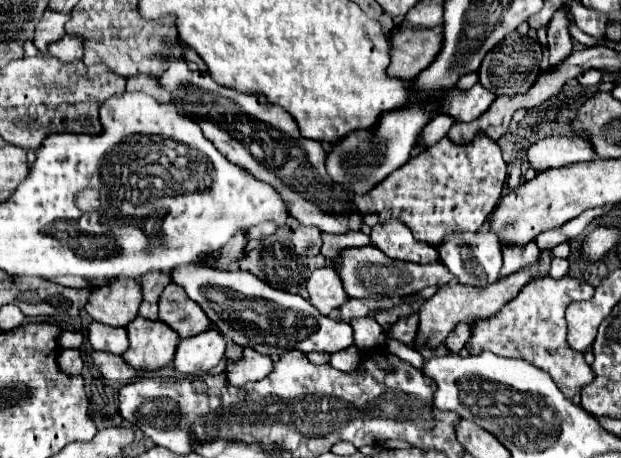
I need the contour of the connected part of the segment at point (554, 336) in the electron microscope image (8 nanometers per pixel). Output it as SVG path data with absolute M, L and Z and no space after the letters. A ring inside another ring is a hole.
M550 276L536 278L530 284L526 284L518 292L518 296L510 300L498 314L494 314L488 320L474 322L474 332L468 342L468 350L470 354L480 354L484 350L490 350L504 358L528 360L536 368L548 372L554 384L564 392L564 396L572 398L574 394L580 392L584 384L588 384L594 378L594 374L590 366L584 362L582 352L574 352L566 344L564 310L566 310L566 304L570 304L572 300L578 300L578 296L592 296L592 294L594 294L594 288L590 284L584 284L570 276L564 276L558 280ZM536 340L538 340L538 350L536 350Z

